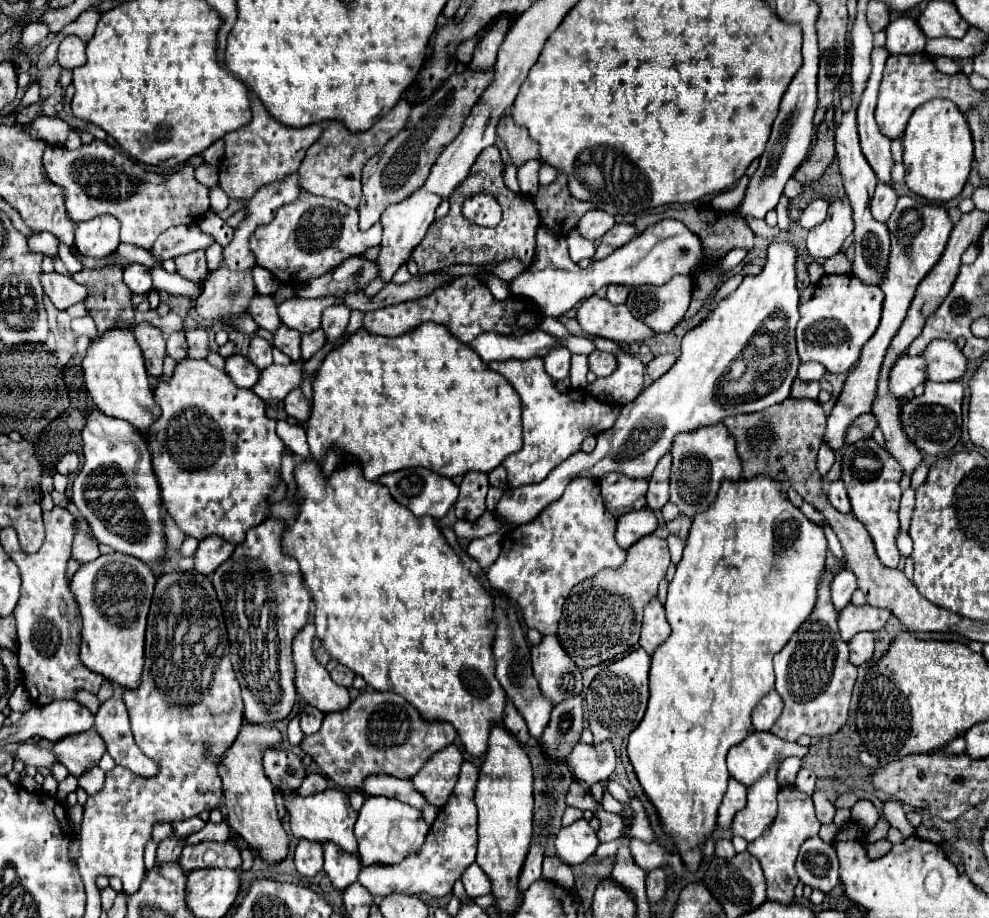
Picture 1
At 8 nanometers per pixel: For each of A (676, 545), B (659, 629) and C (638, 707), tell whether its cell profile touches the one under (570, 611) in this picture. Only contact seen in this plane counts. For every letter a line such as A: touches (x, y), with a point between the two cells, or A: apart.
A: touches (668, 550)
B: touches (641, 618)
C: touches (623, 655)

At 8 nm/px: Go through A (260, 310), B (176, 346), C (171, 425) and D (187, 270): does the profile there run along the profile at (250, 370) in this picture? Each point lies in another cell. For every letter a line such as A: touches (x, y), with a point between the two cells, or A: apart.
A: apart
B: apart
C: touches (233, 382)
D: apart

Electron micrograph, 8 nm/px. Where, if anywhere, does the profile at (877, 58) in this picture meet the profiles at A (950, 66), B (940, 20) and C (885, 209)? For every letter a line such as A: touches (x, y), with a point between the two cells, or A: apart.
A: apart
B: apart
C: touches (885, 183)

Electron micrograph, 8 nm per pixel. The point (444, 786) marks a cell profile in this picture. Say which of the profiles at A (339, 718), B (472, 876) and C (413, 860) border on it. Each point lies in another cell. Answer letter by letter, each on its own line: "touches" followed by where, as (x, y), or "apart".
A: touches (430, 758)
B: apart
C: touches (454, 785)

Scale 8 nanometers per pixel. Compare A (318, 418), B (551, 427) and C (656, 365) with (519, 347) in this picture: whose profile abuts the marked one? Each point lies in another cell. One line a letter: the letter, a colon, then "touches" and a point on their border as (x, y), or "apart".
A: touches (478, 355)
B: touches (516, 358)
C: apart

